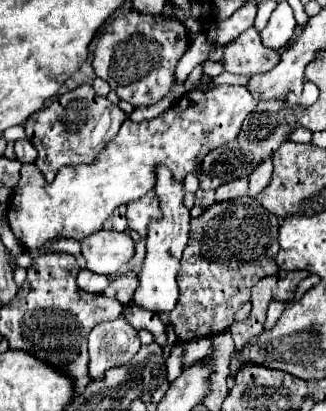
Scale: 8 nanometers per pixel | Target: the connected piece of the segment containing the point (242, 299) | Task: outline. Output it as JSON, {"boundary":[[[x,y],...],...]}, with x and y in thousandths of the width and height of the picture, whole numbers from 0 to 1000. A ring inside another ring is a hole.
{"boundary":[[[764,482],[672,491],[610,530],[586,535],[580,589],[561,608],[549,686],[549,740],[537,754],[488,764],[500,783],[537,793],[543,822],[580,832],[592,822],[641,822],[709,788],[764,774],[770,759],[770,696],[813,672],[850,667],[844,618],[856,613],[856,530],[819,521],[813,506]]]}

